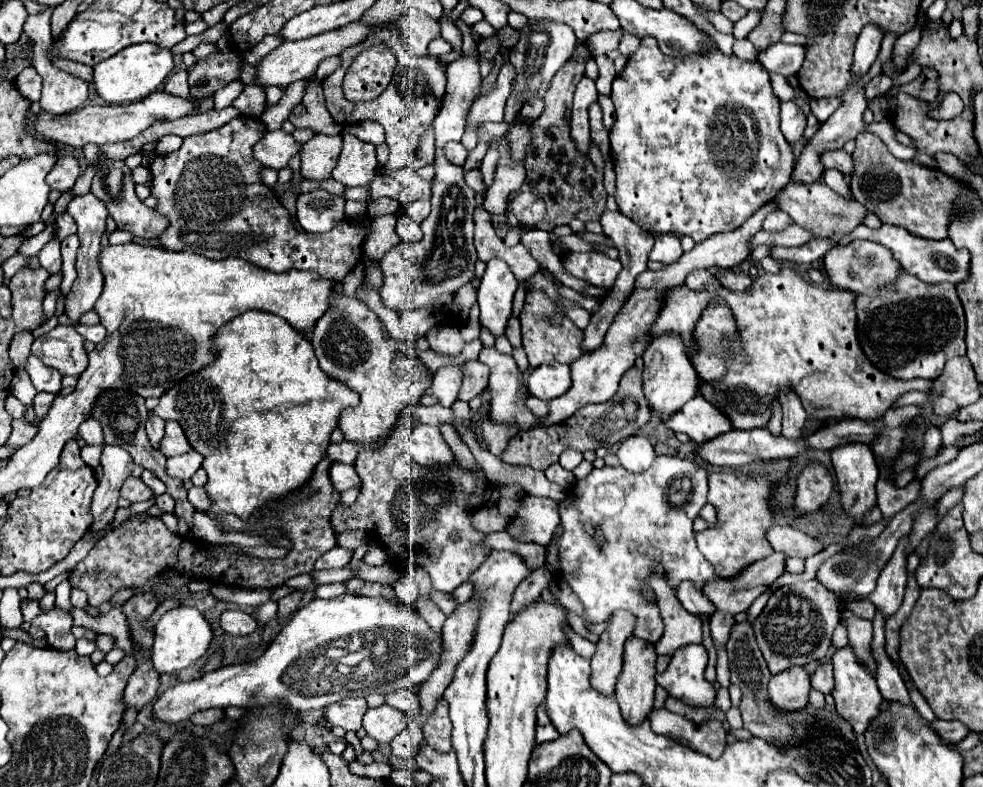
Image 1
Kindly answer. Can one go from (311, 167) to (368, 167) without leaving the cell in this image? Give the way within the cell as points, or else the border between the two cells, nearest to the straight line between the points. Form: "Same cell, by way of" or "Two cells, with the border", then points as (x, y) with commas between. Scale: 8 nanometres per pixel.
Two cells, with the border (333, 178), (332, 172), (334, 171), (336, 164), (338, 163), (338, 158), (340, 157), (340, 152), (342, 151), (343, 146), (343, 140), (341, 135)

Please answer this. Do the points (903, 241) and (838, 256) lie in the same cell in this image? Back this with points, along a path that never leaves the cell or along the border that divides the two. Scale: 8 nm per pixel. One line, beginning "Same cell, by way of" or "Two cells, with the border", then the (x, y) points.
Two cells, with the border (837, 244), (845, 246), (853, 239), (871, 240), (872, 242), (883, 244), (892, 251), (893, 257), (900, 263), (903, 273)

